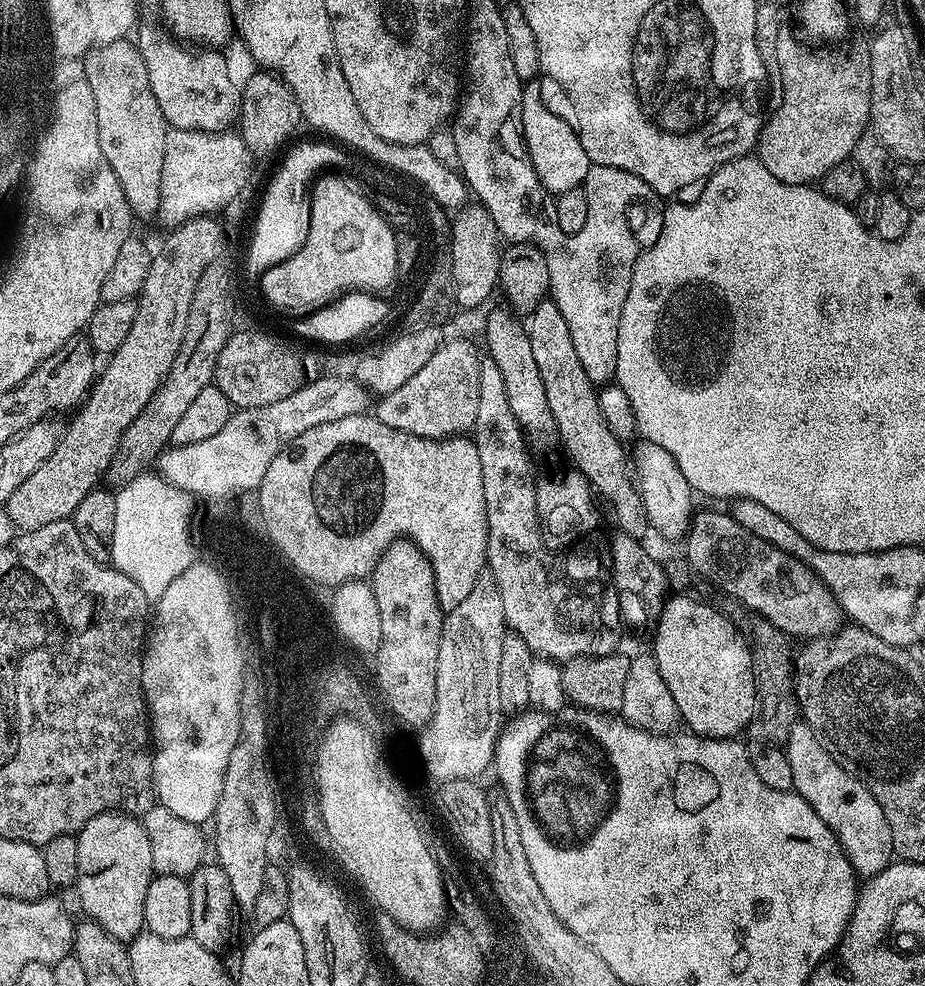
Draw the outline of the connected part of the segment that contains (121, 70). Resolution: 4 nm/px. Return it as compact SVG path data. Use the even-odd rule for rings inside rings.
M127 39L115 40L113 44L103 44L95 49L97 59L92 65L92 86L96 91L98 110L98 142L102 146L102 154L114 170L114 178L122 186L122 194L126 194L126 202L132 207L133 217L152 216L161 211L162 198L162 158L166 158L166 134L170 127L168 120L158 106L158 98L150 90L150 78L146 74L146 62L140 49Z

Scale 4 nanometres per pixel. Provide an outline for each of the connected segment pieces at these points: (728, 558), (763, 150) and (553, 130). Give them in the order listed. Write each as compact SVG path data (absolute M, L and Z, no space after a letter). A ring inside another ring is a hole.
M697 511L688 525L687 540L686 559L699 579L701 576L709 580L728 595L729 601L757 612L790 638L831 636L842 627L840 603L816 577L812 567L802 563L798 557L778 550L778 546L770 546L770 542L754 538L754 534L750 534L750 530L742 530L727 511Z
M788 30L776 39L774 59L780 67L784 97L760 132L759 163L787 184L815 185L834 166L849 159L858 138L865 135L872 111L872 75L868 48L853 47L842 58L819 59L811 47L799 44Z
M539 79L527 81L522 94L522 118L520 126L524 133L524 144L532 159L534 170L547 192L559 194L569 192L583 185L588 176L590 161L586 150L582 150L580 136L571 123L568 124L556 112L544 105L544 96L540 93Z

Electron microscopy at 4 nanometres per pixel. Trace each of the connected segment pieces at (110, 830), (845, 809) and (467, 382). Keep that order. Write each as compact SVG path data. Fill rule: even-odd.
M119 810L103 812L86 826L81 828L76 836L78 842L78 874L74 892L80 895L80 904L84 907L84 914L102 926L106 934L125 942L131 942L144 927L144 903L146 902L146 890L150 890L150 882L154 875L152 871L152 859L150 858L150 838L146 838L146 830L143 823L135 815Z
M797 722L788 735L786 751L790 758L790 771L794 773L794 791L816 811L818 818L822 818L826 826L830 826L857 875L862 878L874 877L894 860L890 822L886 822L882 806L878 806L874 794L870 794L868 787L858 777L850 775L846 769L832 764L832 759L824 756L824 748L816 744L816 736L812 736L812 733L806 723Z
M448 340L430 362L398 390L385 393L374 415L386 426L427 440L450 440L471 433L478 418L478 370L482 352L468 340Z

